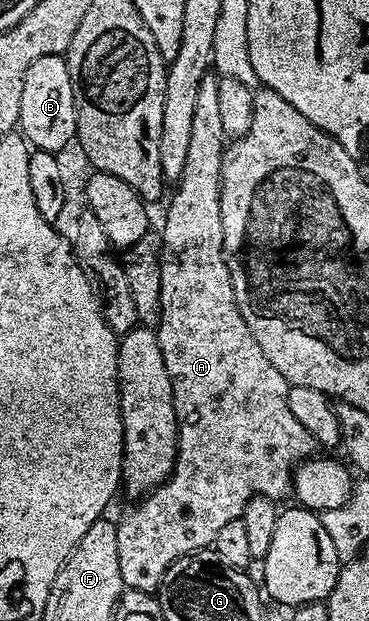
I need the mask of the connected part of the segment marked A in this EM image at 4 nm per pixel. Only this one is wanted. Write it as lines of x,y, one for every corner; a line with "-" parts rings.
210,72
202,80
202,85
198,88
198,101
194,107
194,121
192,125
192,131
190,132
190,149
186,155
186,166
182,168
182,176
179,182
175,183
174,189
176,190
172,194
172,203
168,206
168,215
164,218
164,230
162,229
162,253
160,256
160,275
162,276
162,300
160,301
160,321
155,327
156,335
158,336
158,344
162,348
162,360
166,360
166,372
170,372
170,380
172,381
172,395
174,396
174,408
176,409
176,463
172,469
171,474
168,475
165,482
161,486
156,487
155,490
151,491
147,496
141,497
140,502
137,506
132,506
128,511
125,512
121,518
118,518
116,522
116,531
118,532
118,568
122,571
122,580
124,581
125,587
129,590
147,590
149,592
155,592
160,588
160,581
162,576
166,572
166,568
170,568
170,564
174,564
174,560
178,560
183,554
195,554
203,551
205,548
211,547
212,541
218,536
218,531
226,524
230,524
230,520
241,517
244,512
246,504
251,500
255,494
261,494
266,498
273,500
281,500
280,498
289,497
292,494
292,475
297,466
306,458
313,457
314,451
317,449
317,442
312,439
310,432
306,432
306,428
302,428
302,424
298,424
298,419
294,417
294,412
290,412
290,404
288,403
288,388
289,382
287,382
282,376
282,372
278,372
278,368
274,368
274,364
270,364
270,360
266,356
266,352
262,352
262,348
258,344
258,340
254,340
254,336
250,332
250,328
246,324
246,320
242,316
242,312
238,308
236,303
236,289
232,287
232,277
228,271
228,259
224,253
224,237
222,236
222,212
220,211
220,173
222,172
222,156
224,155
224,148
226,145
226,135
222,128
222,112
218,105
218,84
220,78
215,73

